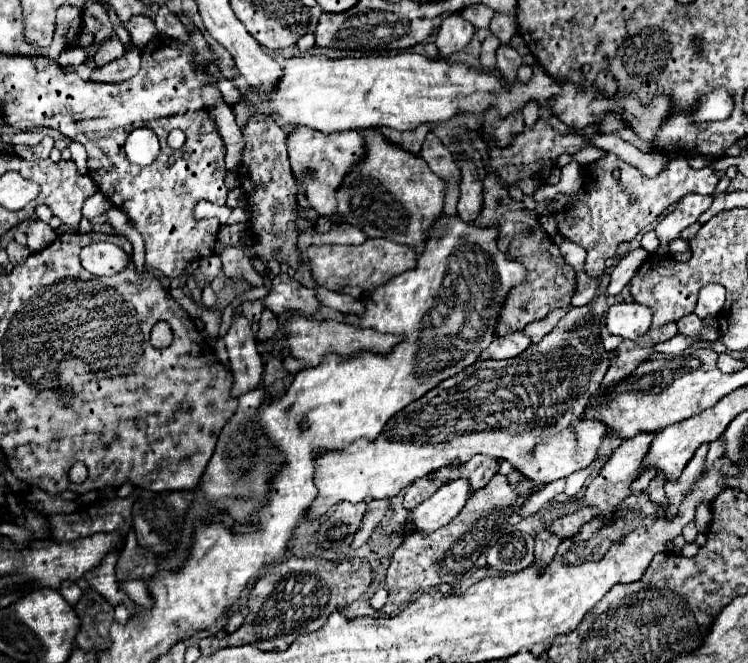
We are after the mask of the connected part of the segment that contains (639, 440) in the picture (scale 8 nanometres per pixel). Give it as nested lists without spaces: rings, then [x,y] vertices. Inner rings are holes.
[[[638,433],[636,437],[624,439],[622,445],[610,455],[610,459],[602,467],[602,471],[588,483],[586,493],[580,499],[580,503],[582,505],[588,505],[588,507],[598,507],[598,515],[596,517],[612,515],[614,513],[614,507],[618,507],[630,495],[630,483],[642,471],[642,459],[644,459],[644,455],[646,455],[652,439],[654,439],[654,435],[650,435],[650,433]]]

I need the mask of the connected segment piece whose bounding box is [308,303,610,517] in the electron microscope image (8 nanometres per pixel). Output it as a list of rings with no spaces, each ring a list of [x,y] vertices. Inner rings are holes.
[[[594,303],[594,305],[582,305],[582,307],[570,307],[570,311],[566,313],[566,317],[538,343],[538,345],[530,345],[522,355],[514,357],[514,359],[506,359],[506,361],[482,361],[478,359],[474,365],[466,367],[464,371],[456,373],[454,377],[442,381],[438,387],[434,387],[432,391],[428,391],[426,395],[422,395],[420,399],[416,399],[414,403],[410,403],[408,407],[404,407],[400,413],[396,413],[388,425],[384,427],[384,431],[378,435],[376,441],[354,441],[350,443],[346,449],[342,451],[328,451],[328,453],[322,453],[318,459],[316,459],[316,473],[314,473],[314,485],[318,487],[318,497],[314,499],[314,505],[310,507],[308,511],[308,517],[322,517],[334,503],[338,501],[350,501],[350,503],[358,503],[358,501],[364,501],[368,495],[372,499],[392,499],[396,497],[406,485],[410,485],[412,481],[424,477],[426,473],[434,471],[434,469],[440,469],[452,461],[460,461],[460,463],[466,463],[472,455],[476,453],[482,453],[482,455],[488,455],[488,457],[504,457],[512,463],[512,467],[516,467],[520,473],[524,473],[526,477],[530,477],[538,487],[544,487],[544,483],[550,483],[550,481],[556,481],[556,479],[562,479],[562,477],[568,477],[570,473],[578,471],[578,469],[584,469],[588,467],[594,457],[598,455],[598,449],[602,445],[602,439],[606,435],[606,425],[600,423],[600,421],[576,421],[572,419],[562,419],[562,415],[566,415],[566,411],[570,411],[570,407],[574,407],[574,399],[582,399],[582,395],[586,395],[586,403],[590,401],[590,397],[596,393],[606,369],[610,367],[610,361],[608,361],[608,351],[602,347],[602,341],[600,341],[600,323],[602,323],[602,315],[606,311],[606,303]]]

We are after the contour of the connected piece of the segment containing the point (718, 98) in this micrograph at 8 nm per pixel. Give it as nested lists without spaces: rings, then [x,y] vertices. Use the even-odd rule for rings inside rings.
[[[726,89],[712,91],[710,95],[702,97],[702,103],[698,105],[698,111],[694,115],[694,121],[698,125],[704,125],[708,121],[726,119],[732,113],[732,95]]]

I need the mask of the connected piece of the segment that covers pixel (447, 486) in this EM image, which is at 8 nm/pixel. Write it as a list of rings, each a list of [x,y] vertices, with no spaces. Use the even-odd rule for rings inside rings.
[[[464,479],[444,483],[430,499],[408,513],[408,521],[414,523],[416,531],[436,531],[460,513],[468,499],[468,493],[470,483]]]

